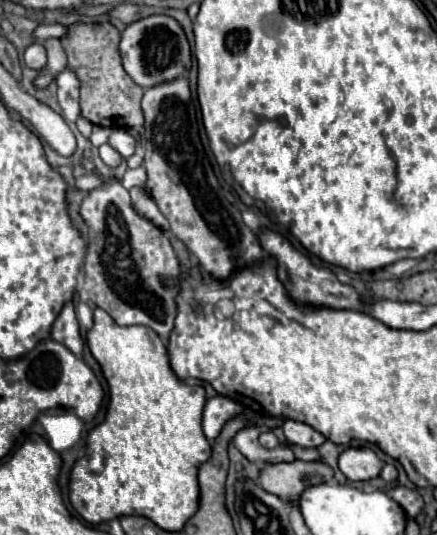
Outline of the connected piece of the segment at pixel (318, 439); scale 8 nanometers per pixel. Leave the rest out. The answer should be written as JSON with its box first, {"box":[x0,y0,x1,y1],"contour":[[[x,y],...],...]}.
{"box":[282,419,326,447],"contour":[[[286,419],[282,429],[284,429],[286,439],[290,443],[296,443],[296,445],[302,445],[302,447],[318,447],[318,445],[322,445],[326,441],[326,437],[322,433],[318,433],[316,429],[312,429],[306,423],[300,423],[300,421]]]}

